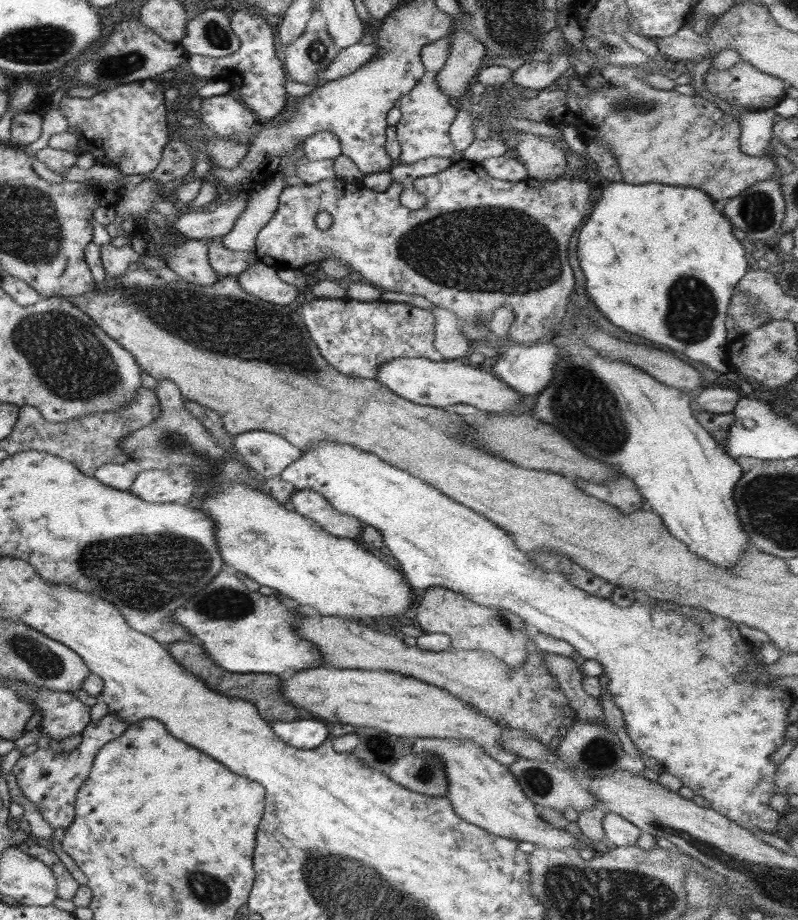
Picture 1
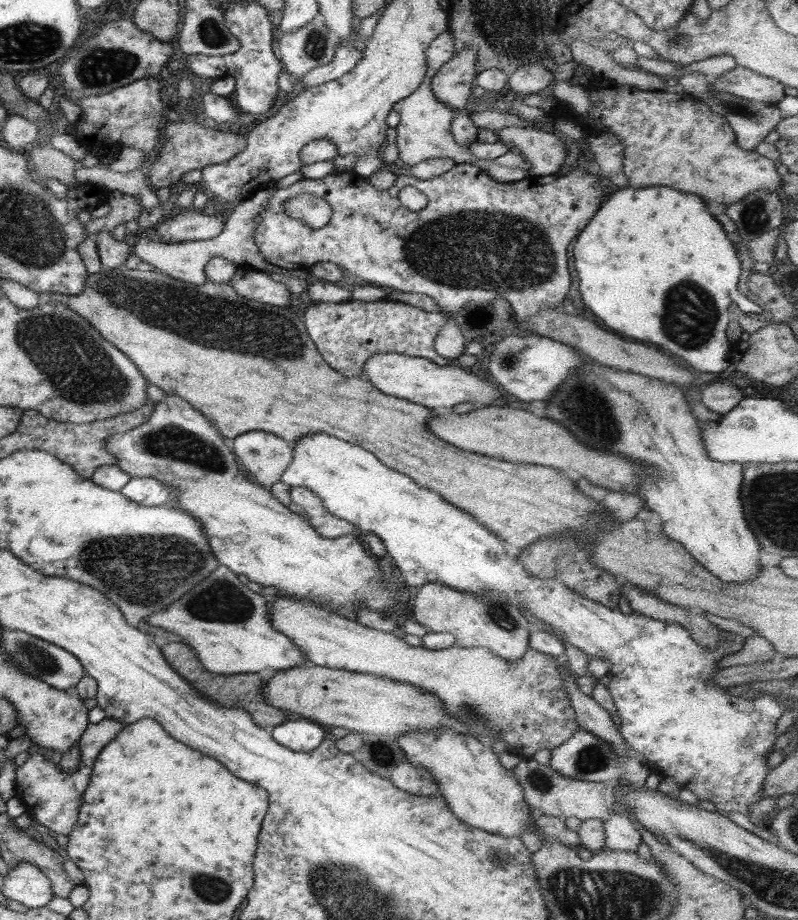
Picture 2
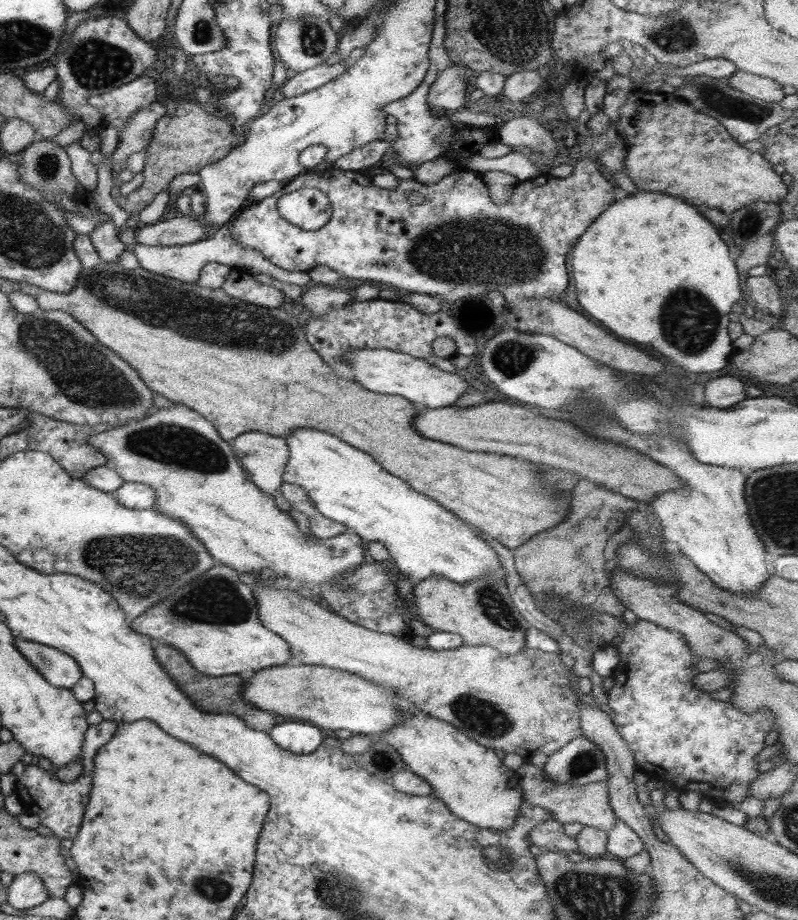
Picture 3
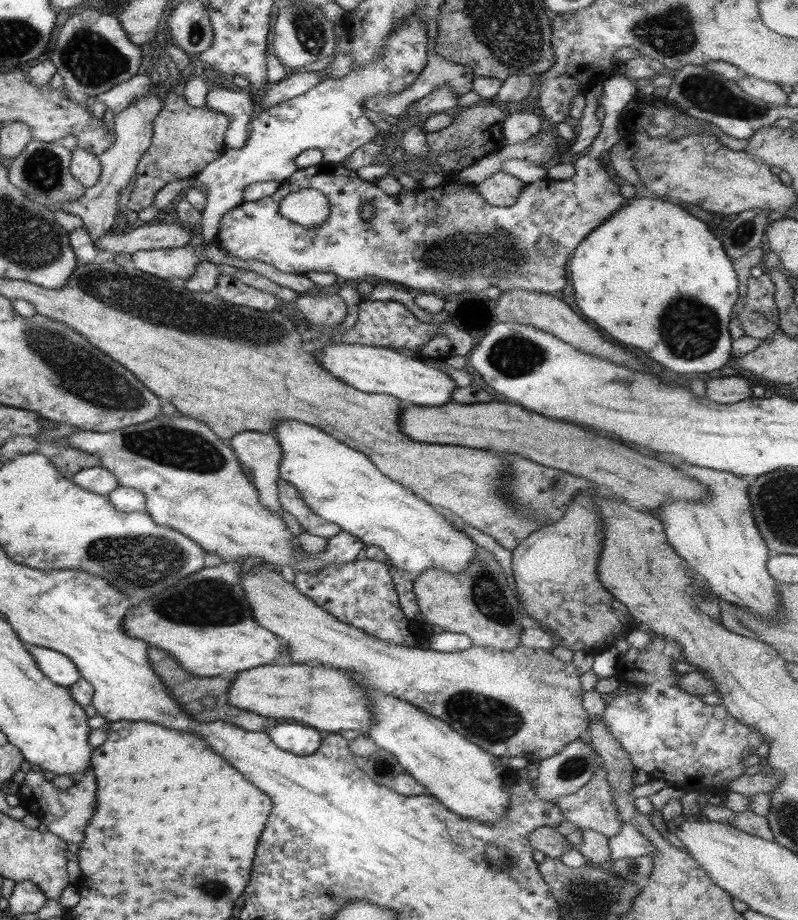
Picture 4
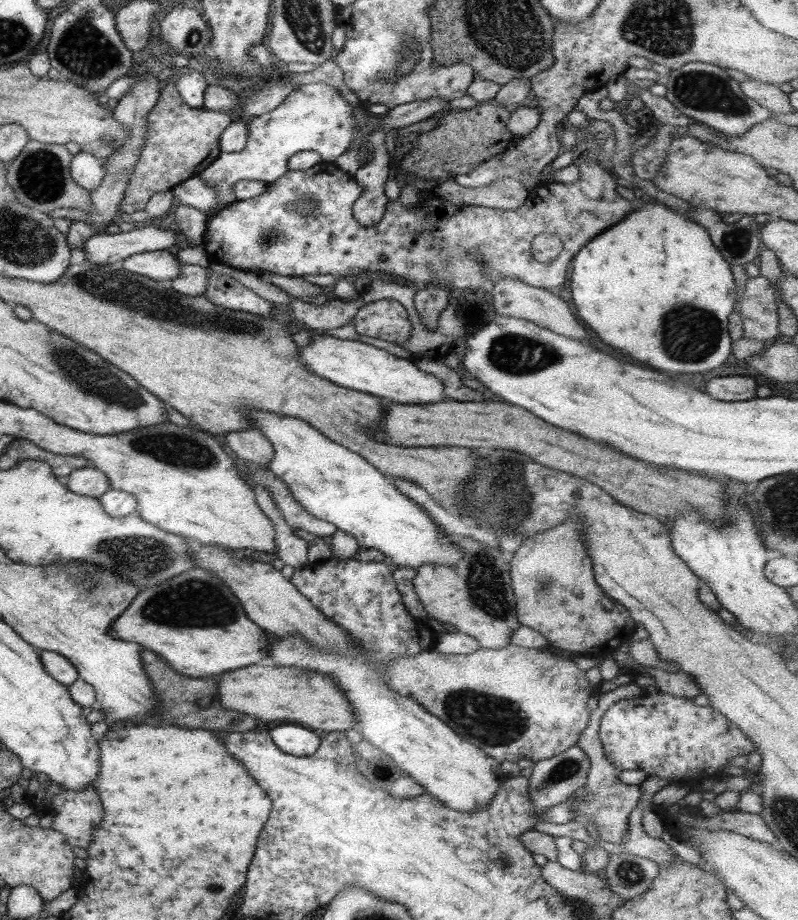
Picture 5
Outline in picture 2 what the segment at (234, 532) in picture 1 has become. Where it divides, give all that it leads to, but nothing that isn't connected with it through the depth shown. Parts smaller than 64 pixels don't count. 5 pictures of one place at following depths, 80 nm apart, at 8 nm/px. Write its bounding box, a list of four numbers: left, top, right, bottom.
[105,392,398,612]

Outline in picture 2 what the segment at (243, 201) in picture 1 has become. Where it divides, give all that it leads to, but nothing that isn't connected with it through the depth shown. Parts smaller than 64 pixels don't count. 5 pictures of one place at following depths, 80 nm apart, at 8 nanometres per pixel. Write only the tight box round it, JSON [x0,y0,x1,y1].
[148,210,231,243]

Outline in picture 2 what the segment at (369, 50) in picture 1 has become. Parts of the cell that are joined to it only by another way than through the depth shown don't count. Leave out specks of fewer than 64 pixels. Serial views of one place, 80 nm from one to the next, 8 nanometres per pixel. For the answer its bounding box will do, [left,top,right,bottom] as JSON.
[292,44,362,89]

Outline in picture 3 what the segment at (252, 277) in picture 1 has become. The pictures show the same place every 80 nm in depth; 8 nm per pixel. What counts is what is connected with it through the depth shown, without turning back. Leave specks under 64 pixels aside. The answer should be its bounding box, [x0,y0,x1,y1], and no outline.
[221,269,285,308]

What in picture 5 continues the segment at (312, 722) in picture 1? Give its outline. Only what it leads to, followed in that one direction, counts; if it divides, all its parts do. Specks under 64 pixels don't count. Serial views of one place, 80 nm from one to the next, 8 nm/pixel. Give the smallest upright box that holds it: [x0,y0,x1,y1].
[268,724,321,757]

